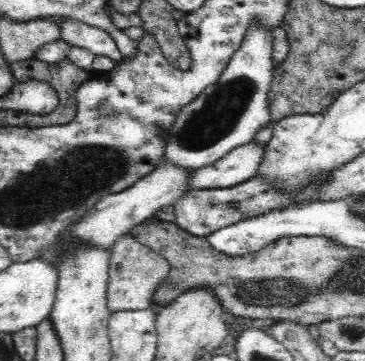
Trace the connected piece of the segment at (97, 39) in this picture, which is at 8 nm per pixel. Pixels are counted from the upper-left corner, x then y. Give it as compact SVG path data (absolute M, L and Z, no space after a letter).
M74 19L62 21L61 38L71 46L86 48L98 56L107 56L115 64L123 59L115 40L108 32L85 22Z

